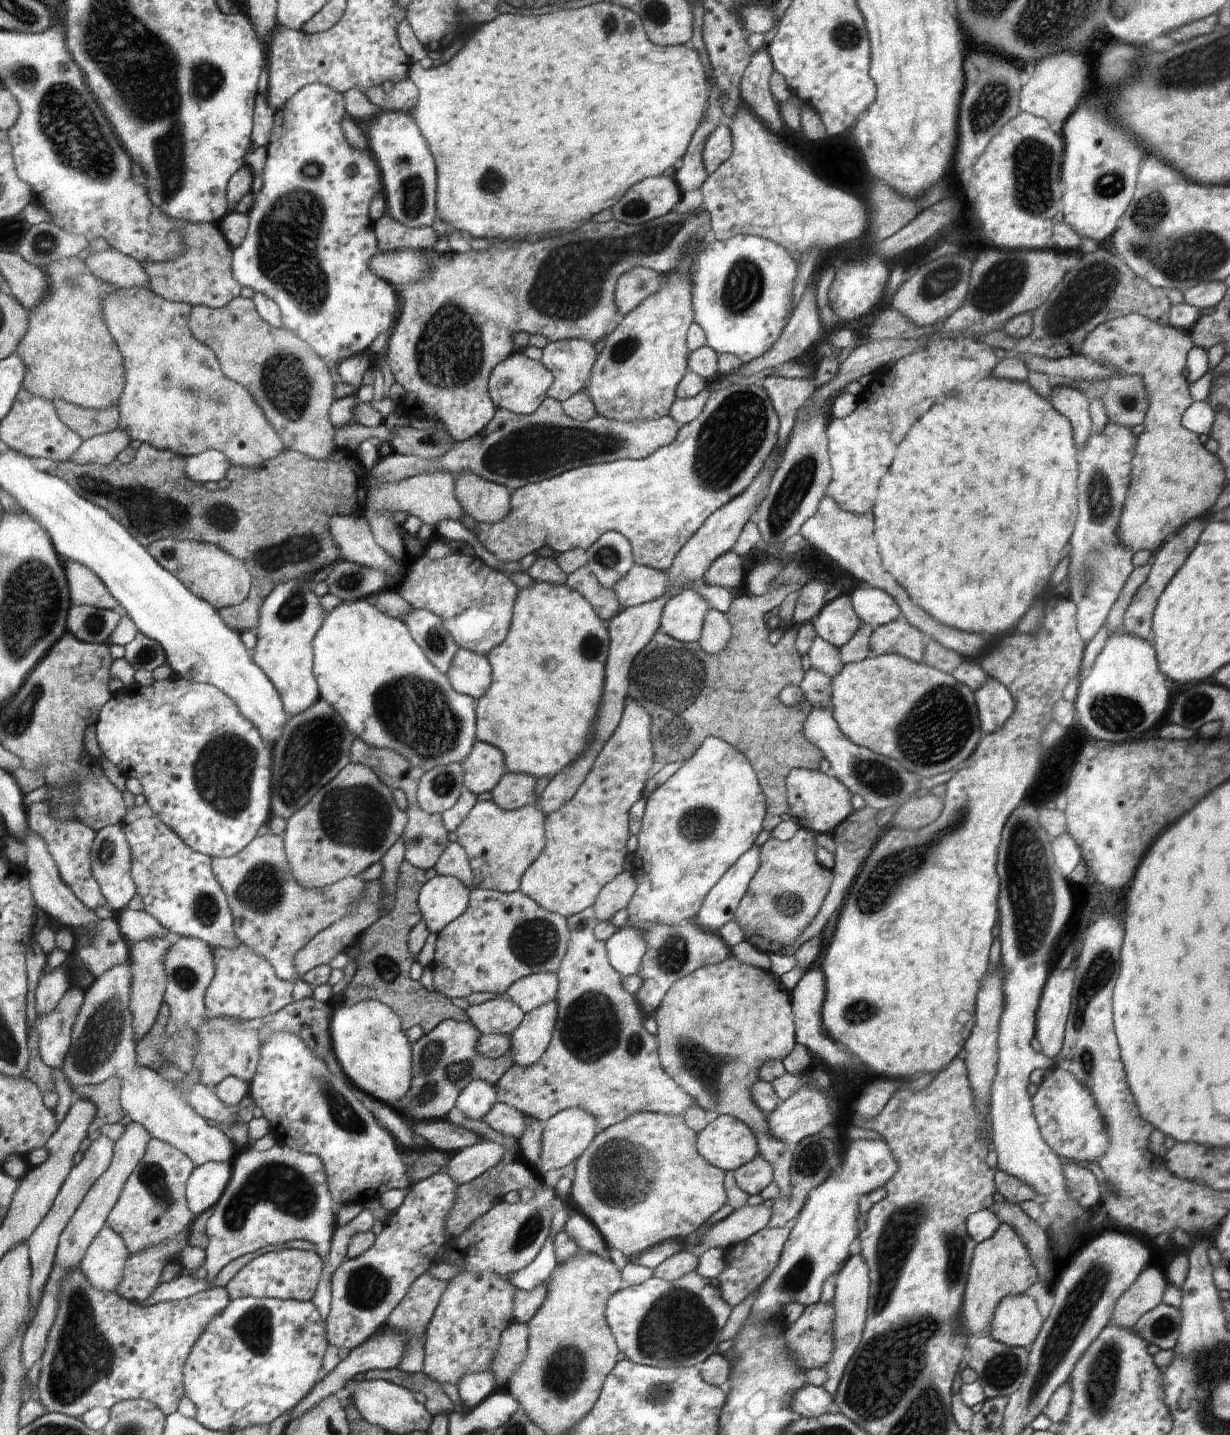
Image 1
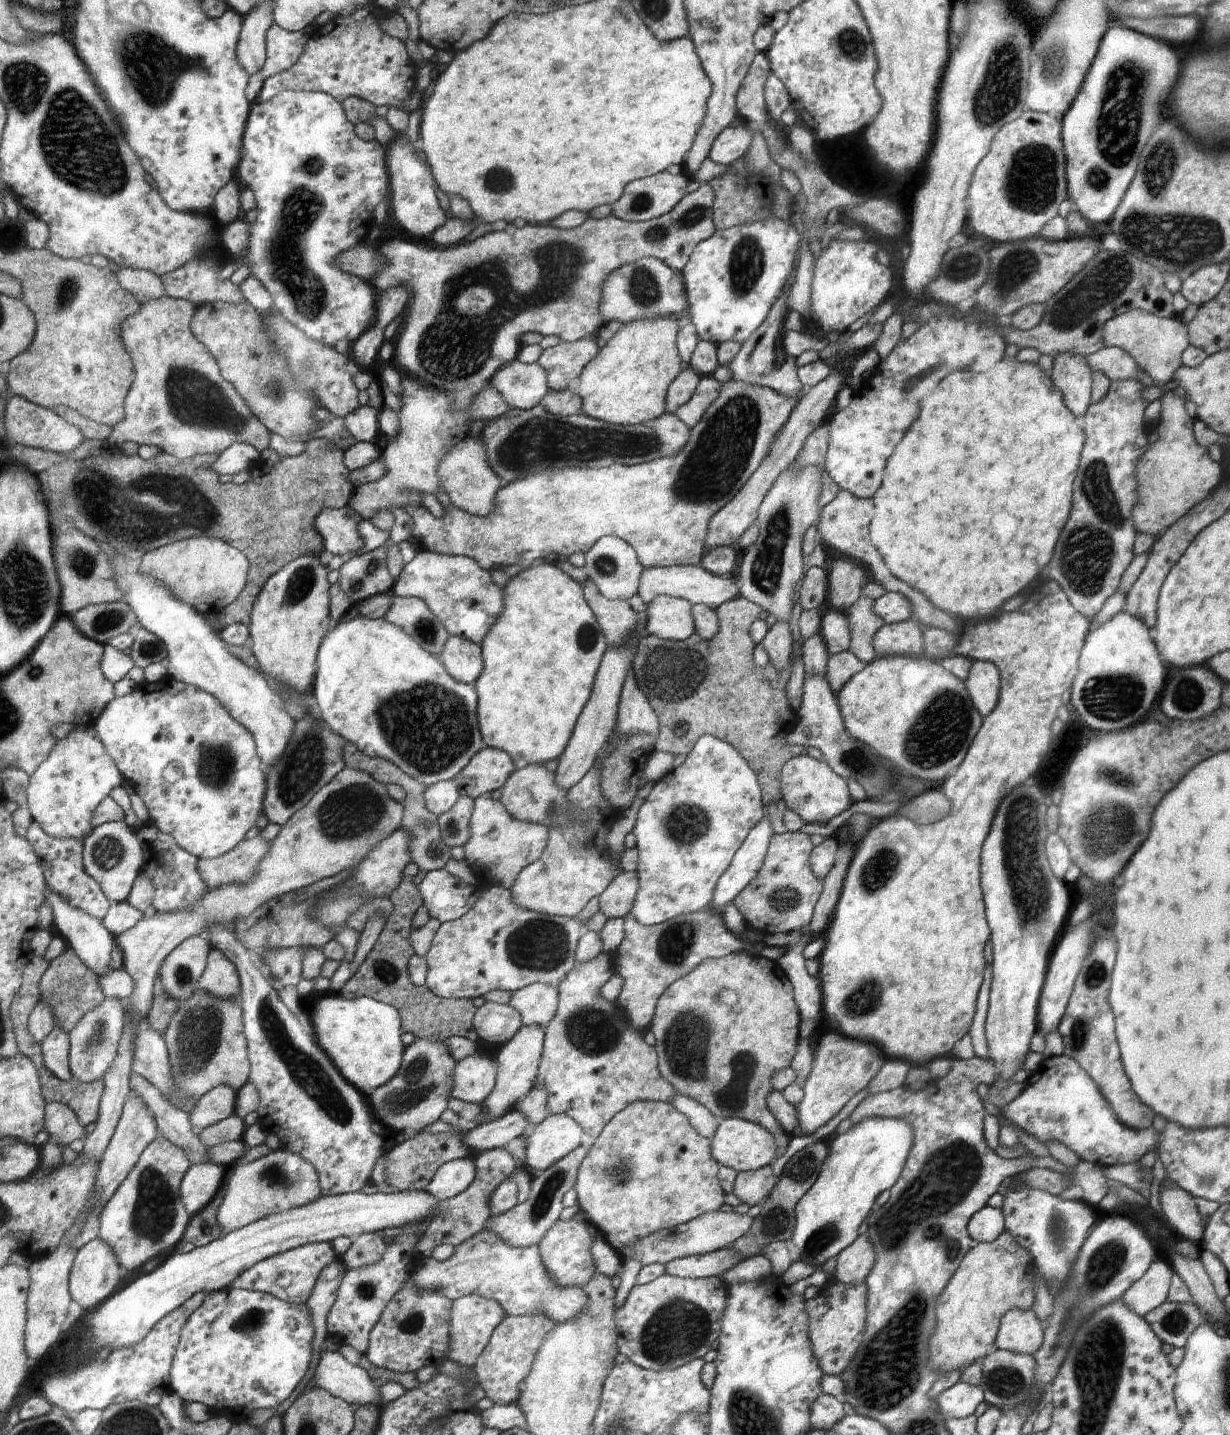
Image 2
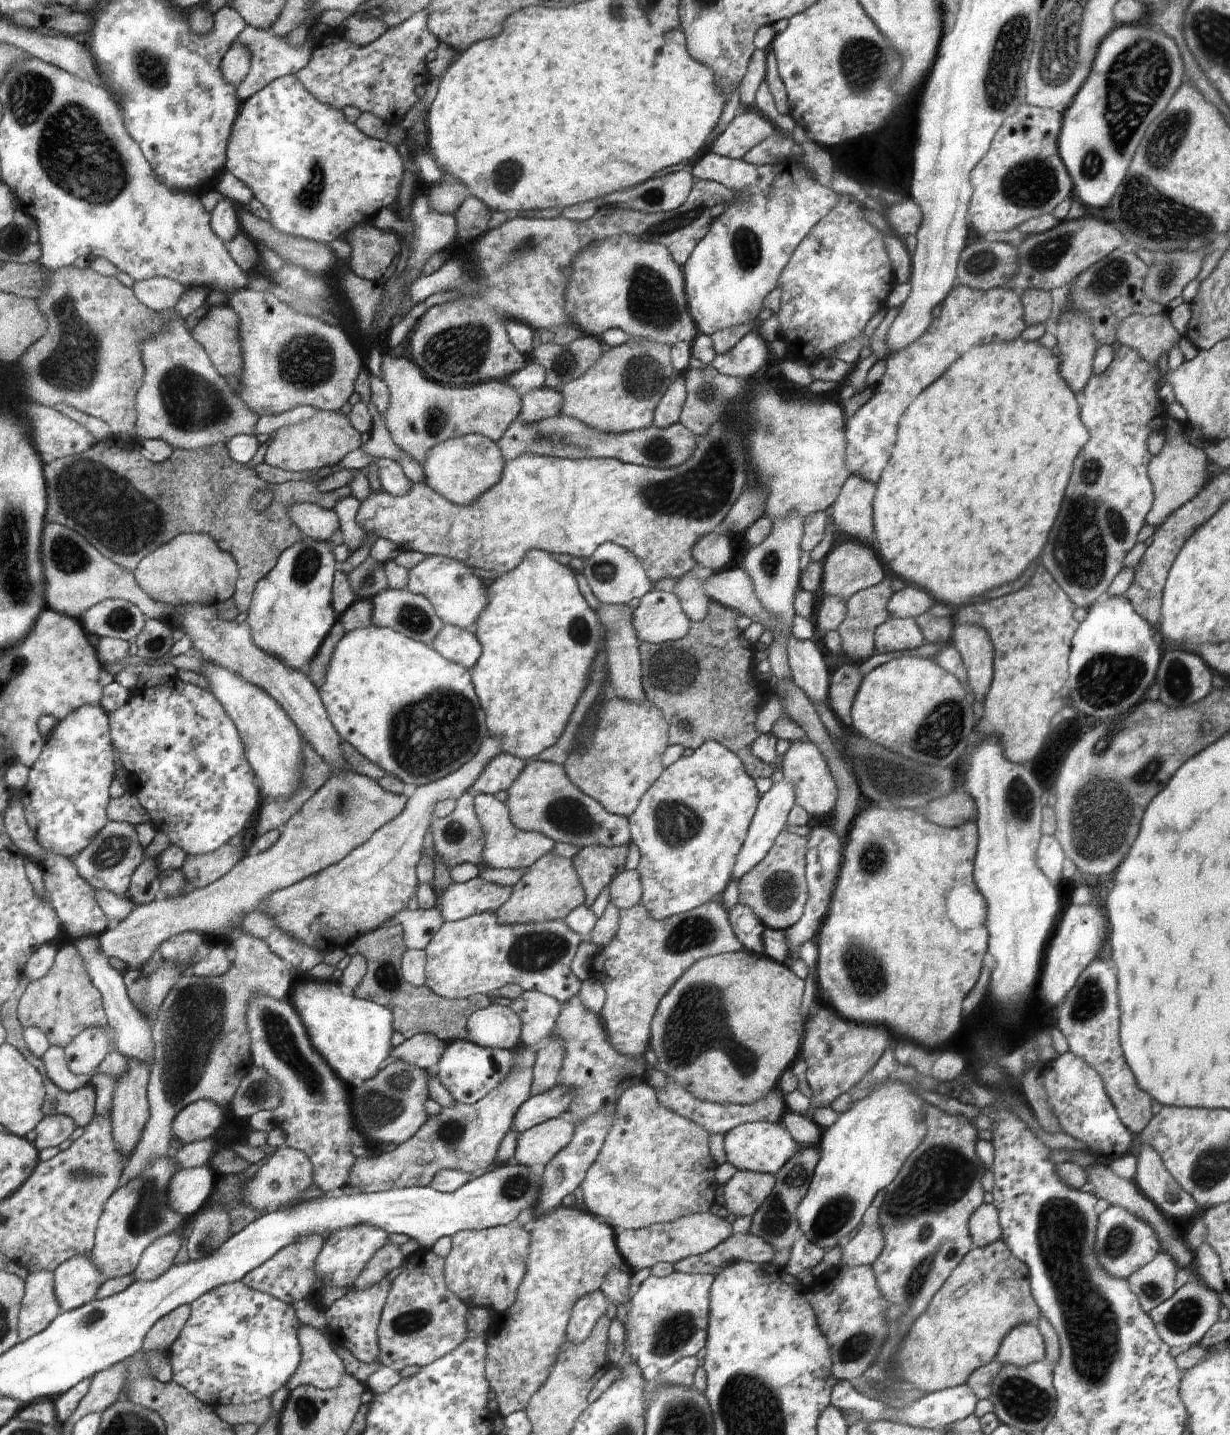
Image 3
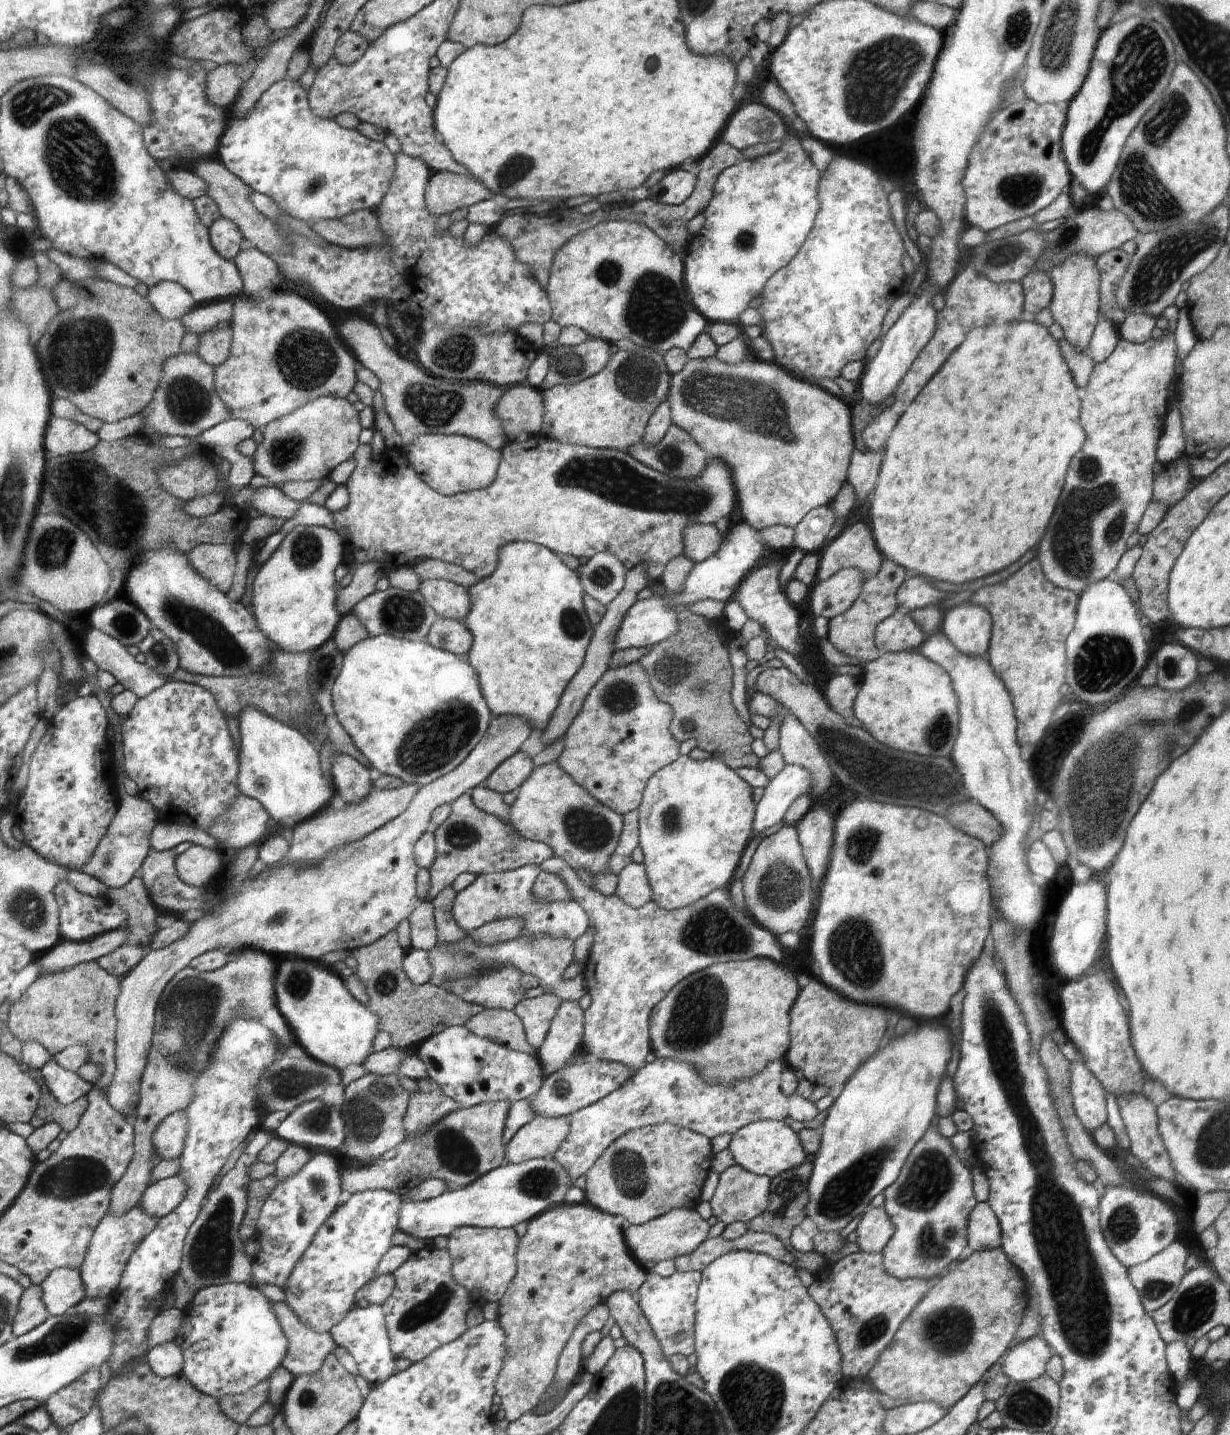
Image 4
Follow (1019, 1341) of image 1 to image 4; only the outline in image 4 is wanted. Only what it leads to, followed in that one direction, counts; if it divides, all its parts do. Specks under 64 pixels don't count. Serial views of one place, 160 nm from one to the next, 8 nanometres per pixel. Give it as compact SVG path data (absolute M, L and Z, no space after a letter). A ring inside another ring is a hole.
M1043 1337L1028 1338L1026 1342L1009 1348L1001 1357L1000 1371L1013 1382L1034 1380L1045 1374L1045 1367L1052 1352Z

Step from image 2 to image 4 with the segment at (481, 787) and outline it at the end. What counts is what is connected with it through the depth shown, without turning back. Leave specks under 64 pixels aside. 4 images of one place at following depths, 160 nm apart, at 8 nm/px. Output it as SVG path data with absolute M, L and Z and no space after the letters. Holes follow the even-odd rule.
M524 752L514 754L509 760L502 762L501 766L490 774L489 779L483 783L488 790L494 790L500 795L518 790L533 774L536 769L533 760Z

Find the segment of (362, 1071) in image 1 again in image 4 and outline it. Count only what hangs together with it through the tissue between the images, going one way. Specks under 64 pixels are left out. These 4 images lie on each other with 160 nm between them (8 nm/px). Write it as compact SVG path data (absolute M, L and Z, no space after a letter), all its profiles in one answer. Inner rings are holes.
M288 958L277 966L276 981L277 997L276 1006L285 1019L288 1028L291 1030L296 1043L312 1058L334 1068L334 1070L346 1070L348 1066L363 1065L366 1058L370 1058L372 1042L376 1038L380 1018L378 1014L358 1002L350 996L352 992L346 990L344 982L335 974L332 974L324 966L316 966L312 961L301 958Z

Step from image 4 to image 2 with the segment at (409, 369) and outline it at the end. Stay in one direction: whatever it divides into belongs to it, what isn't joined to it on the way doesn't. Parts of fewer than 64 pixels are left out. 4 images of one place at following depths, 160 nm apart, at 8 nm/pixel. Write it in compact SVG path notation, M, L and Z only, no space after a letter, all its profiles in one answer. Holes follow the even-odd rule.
M402 373L401 375L402 394L399 398L402 408L397 414L400 430L381 450L381 460L386 466L386 476L376 482L356 487L354 498L350 498L350 507L366 520L370 520L382 510L391 510L393 506L400 510L404 510L406 506L424 507L423 495L436 496L440 492L442 482L438 470L441 468L441 462L458 442L465 441L468 437L470 418L472 420L482 418L486 427L492 418L503 417L506 410L509 410L502 394L491 384L478 394L478 398L474 398L470 408L454 410L452 408L454 400L450 394L422 386L418 380L414 380L414 377L410 378Z

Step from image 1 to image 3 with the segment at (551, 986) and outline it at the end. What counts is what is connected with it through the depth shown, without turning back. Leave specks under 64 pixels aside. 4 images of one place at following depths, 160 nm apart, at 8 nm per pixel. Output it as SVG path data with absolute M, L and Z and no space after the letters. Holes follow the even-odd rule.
M524 991L509 1007L521 1018L521 1045L537 1049L552 1034L563 1006L552 996L538 991Z

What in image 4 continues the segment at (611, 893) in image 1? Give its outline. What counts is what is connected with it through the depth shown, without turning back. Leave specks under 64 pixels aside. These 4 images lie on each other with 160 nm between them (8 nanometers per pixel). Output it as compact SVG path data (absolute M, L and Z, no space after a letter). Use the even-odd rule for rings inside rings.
M631 861L617 875L617 879L616 896L622 899L622 902L628 903L630 907L640 907L652 901L653 890L642 863Z

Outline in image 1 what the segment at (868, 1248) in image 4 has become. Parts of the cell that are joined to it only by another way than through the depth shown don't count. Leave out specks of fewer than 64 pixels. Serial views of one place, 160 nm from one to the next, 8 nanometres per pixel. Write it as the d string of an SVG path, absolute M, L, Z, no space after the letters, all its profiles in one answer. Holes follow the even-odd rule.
M860 1254L850 1255L844 1266L838 1270L836 1277L836 1289L832 1300L832 1306L834 1306L834 1351L833 1358L830 1358L830 1362L825 1367L828 1377L822 1384L830 1396L836 1394L846 1366L862 1338L869 1302L869 1270L866 1260L862 1260Z

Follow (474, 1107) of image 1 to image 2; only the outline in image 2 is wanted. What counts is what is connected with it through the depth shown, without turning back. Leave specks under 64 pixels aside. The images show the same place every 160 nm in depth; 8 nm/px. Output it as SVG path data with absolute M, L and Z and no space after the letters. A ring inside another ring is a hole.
M482 1053L458 1061L452 1097L481 1105L497 1085L497 1062Z

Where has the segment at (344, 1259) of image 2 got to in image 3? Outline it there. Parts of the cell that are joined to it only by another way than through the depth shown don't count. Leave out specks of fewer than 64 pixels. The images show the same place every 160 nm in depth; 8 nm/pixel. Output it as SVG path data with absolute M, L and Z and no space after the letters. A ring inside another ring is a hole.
M390 1243L374 1254L360 1277L355 1281L355 1288L366 1290L376 1286L394 1268L402 1265L405 1256L397 1244Z

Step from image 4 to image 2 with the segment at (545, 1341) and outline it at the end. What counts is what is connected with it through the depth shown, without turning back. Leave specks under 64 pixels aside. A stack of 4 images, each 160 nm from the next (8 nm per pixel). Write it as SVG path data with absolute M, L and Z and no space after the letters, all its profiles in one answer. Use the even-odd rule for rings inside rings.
M576 1217L570 1220L558 1221L552 1229L546 1232L545 1240L538 1244L538 1251L541 1252L542 1262L546 1264L548 1274L554 1278L558 1286L584 1286L594 1277L596 1266L593 1254L590 1254L594 1238L586 1230L582 1222L577 1222ZM526 1314L510 1316L497 1327L492 1340L474 1366L475 1378L478 1378L486 1397L494 1405L516 1404L518 1398L521 1398L523 1383L533 1369L534 1358L537 1358L542 1342L556 1328L556 1324L544 1314Z

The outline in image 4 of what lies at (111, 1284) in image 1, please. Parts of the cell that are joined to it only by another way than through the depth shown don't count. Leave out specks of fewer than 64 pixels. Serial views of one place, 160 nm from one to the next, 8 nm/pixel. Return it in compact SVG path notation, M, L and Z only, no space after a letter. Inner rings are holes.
M55 1269L39 1286L42 1288L42 1304L49 1311L49 1316L68 1312L84 1298L85 1283L80 1269Z

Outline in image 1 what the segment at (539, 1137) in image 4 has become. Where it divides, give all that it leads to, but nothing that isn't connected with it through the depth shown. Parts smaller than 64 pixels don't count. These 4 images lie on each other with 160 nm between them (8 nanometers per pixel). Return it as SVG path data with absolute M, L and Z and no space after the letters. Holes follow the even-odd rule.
M582 1108L562 1110L546 1121L542 1128L542 1156L540 1156L538 1168L535 1170L539 1174L565 1168L570 1163L577 1161L589 1149L600 1132L596 1118L588 1110L582 1110Z

